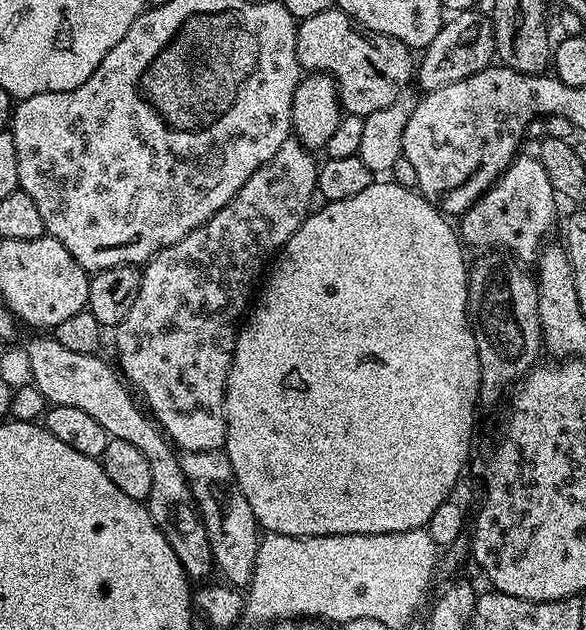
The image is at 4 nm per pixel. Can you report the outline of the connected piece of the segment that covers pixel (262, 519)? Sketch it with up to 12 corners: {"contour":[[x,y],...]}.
{"contour":[[448,217],[277,251],[225,445],[262,531],[428,527],[481,361]]}

